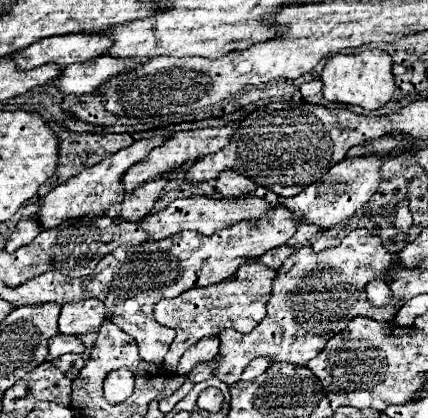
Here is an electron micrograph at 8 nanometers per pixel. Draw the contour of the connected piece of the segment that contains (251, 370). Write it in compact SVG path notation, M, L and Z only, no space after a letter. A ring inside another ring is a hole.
M254 359L254 361L244 369L242 381L250 381L250 379L254 379L256 375L262 375L264 369L268 369L268 363L272 363L272 361L268 361L268 359Z

